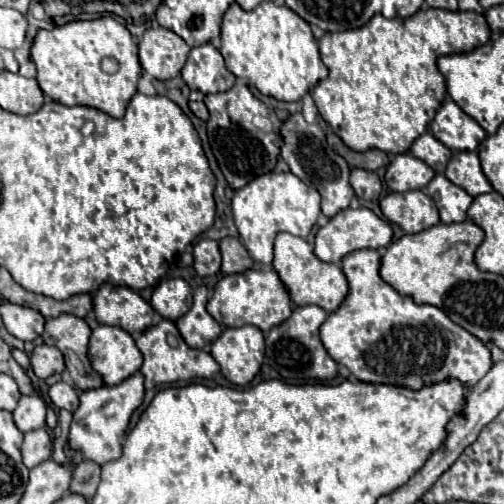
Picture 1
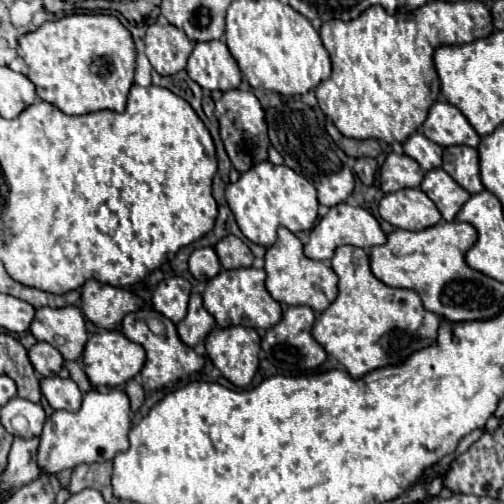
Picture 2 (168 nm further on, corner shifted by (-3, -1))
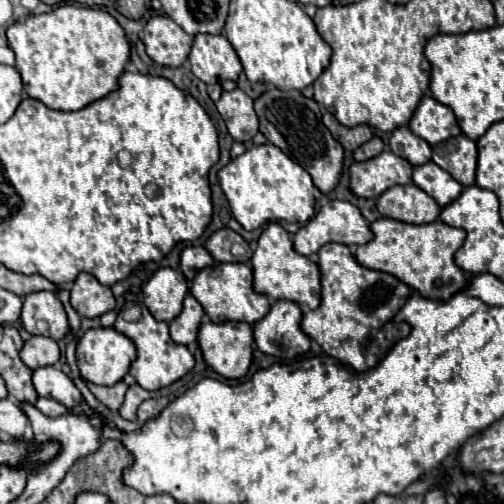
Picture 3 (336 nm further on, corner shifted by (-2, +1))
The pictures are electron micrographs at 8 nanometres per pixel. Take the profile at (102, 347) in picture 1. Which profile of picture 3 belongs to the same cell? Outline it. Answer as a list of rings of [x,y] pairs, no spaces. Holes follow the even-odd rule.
[[[100,327],[100,329],[88,329],[82,339],[78,341],[76,347],[76,361],[78,361],[78,371],[80,375],[94,383],[94,385],[116,385],[118,381],[124,379],[124,375],[130,371],[132,361],[136,359],[136,347],[134,343],[118,333],[112,327]]]

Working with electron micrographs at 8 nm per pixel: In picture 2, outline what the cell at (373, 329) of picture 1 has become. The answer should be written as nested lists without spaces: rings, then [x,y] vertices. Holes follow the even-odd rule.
[[[353,245],[335,249],[331,267],[339,277],[337,299],[317,315],[311,335],[333,355],[351,377],[359,379],[373,369],[397,365],[411,353],[433,345],[441,317],[423,307],[419,295],[411,289],[395,289],[379,281],[369,267],[369,255]]]

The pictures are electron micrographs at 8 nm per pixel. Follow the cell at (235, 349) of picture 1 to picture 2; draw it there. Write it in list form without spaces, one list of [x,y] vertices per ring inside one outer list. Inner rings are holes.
[[[215,327],[205,341],[207,355],[235,387],[247,387],[259,365],[261,339],[249,327]]]

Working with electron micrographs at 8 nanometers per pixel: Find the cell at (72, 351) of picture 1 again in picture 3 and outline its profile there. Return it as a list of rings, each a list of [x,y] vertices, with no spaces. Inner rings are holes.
[[[50,291],[26,295],[20,319],[30,335],[44,335],[54,341],[60,341],[70,333],[64,305]]]

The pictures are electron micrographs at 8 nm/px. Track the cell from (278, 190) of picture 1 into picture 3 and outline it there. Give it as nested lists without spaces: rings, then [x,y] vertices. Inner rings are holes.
[[[272,143],[248,147],[240,157],[232,159],[218,171],[218,181],[230,203],[234,219],[246,231],[254,231],[272,221],[304,225],[314,215],[316,201],[310,175]]]

